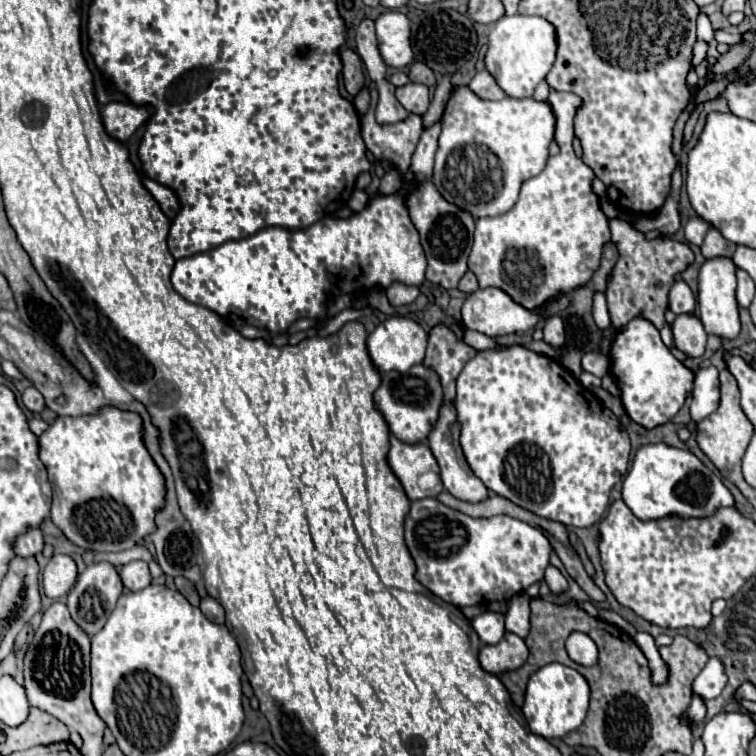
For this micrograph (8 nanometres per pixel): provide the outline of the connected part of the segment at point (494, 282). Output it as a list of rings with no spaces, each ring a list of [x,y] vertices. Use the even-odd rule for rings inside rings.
[[[550,91],[548,103],[554,107],[556,115],[556,143],[560,145],[560,155],[550,157],[544,171],[522,185],[518,203],[504,215],[480,217],[476,221],[474,245],[470,253],[470,271],[478,277],[482,287],[502,287],[516,303],[522,303],[526,309],[542,305],[546,299],[554,299],[562,291],[574,291],[590,281],[594,271],[600,265],[600,253],[604,243],[610,241],[608,219],[600,209],[598,197],[592,193],[594,171],[576,157],[572,142],[574,139],[574,117],[582,107],[582,100],[570,92]]]

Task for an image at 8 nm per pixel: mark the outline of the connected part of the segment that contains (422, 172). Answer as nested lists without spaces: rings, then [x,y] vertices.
[[[442,119],[436,121],[434,125],[426,127],[422,137],[420,137],[420,143],[416,147],[416,153],[414,153],[414,159],[412,159],[412,167],[410,167],[410,171],[414,171],[418,175],[418,179],[430,179],[430,175],[432,175],[434,153],[438,149],[440,129],[442,129]]]

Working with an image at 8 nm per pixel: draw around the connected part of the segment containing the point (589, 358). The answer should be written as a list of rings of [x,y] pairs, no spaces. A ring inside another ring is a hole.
[[[592,351],[590,355],[584,355],[582,367],[588,373],[594,373],[598,377],[604,377],[608,373],[608,357],[602,355],[602,353],[598,353],[598,351]]]

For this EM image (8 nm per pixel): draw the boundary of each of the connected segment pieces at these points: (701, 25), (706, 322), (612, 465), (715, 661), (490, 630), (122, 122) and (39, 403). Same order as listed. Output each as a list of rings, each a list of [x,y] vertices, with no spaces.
[[[706,15],[698,17],[698,31],[696,31],[696,41],[708,42],[714,39],[714,30]]]
[[[708,259],[698,277],[698,305],[700,305],[700,321],[708,335],[716,335],[720,339],[738,339],[742,323],[738,313],[738,301],[736,301],[736,265],[726,259]]]
[[[520,345],[480,351],[466,363],[456,383],[456,409],[462,423],[462,451],[472,471],[494,493],[512,503],[564,525],[590,527],[604,515],[612,487],[628,469],[630,441],[620,419],[586,391],[578,379],[556,363]]]
[[[714,655],[708,659],[708,663],[700,671],[700,675],[694,679],[692,689],[694,689],[694,693],[702,695],[702,699],[714,699],[720,695],[726,681],[728,681],[728,675],[726,675],[724,661]]]
[[[486,611],[486,613],[478,615],[472,621],[472,627],[478,633],[480,641],[486,643],[486,645],[498,643],[502,639],[502,635],[506,633],[504,631],[504,615],[502,613],[492,613],[492,611]]]
[[[112,101],[102,111],[102,121],[110,137],[118,141],[128,141],[132,133],[150,117],[146,105]]]
[[[28,387],[24,393],[22,393],[22,403],[26,405],[26,409],[30,409],[32,413],[40,413],[46,405],[44,405],[44,397],[34,389],[34,387]]]

